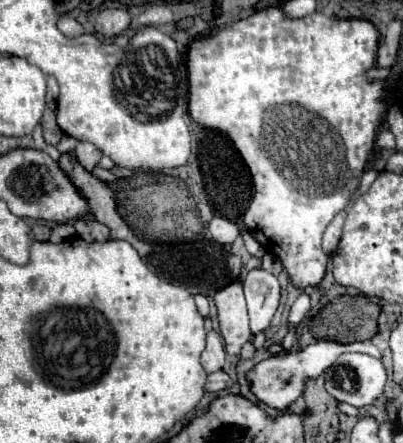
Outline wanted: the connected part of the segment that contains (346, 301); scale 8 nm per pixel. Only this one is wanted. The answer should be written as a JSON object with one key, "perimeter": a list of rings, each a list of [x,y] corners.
{"perimeter":[[[341,295],[329,301],[309,323],[315,339],[353,343],[371,339],[377,333],[379,305],[367,297]]]}

